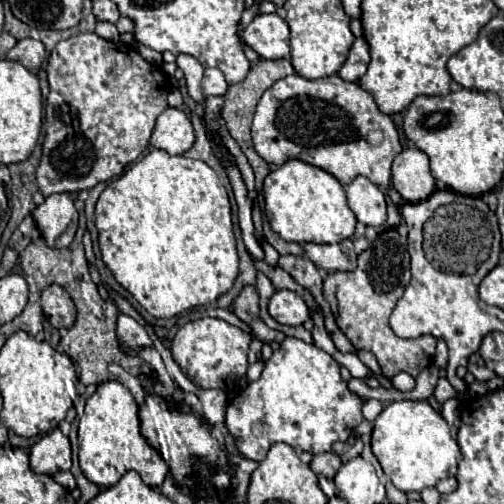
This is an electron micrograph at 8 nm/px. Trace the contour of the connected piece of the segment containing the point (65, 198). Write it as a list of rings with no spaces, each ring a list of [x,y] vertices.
[[[52,194],[36,210],[34,220],[48,246],[64,248],[74,240],[78,228],[78,210],[70,194]]]

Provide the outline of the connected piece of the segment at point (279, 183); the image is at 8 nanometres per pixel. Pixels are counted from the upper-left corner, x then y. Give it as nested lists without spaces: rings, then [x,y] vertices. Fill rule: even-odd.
[[[288,160],[266,176],[264,212],[272,230],[280,238],[298,244],[338,244],[350,238],[356,230],[356,216],[348,208],[346,192],[340,182],[332,174],[302,160]]]

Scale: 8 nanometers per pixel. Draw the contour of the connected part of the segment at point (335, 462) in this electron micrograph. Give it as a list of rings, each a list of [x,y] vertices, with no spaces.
[[[324,452],[324,454],[318,454],[312,458],[310,462],[310,468],[316,472],[316,474],[322,474],[326,478],[334,478],[334,474],[338,472],[338,468],[342,466],[340,458],[334,454],[334,452]]]

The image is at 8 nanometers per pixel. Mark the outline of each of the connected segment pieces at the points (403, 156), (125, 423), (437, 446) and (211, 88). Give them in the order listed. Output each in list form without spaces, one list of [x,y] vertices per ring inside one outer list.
[[[418,148],[402,150],[392,162],[392,186],[406,202],[422,202],[434,190],[430,160]]]
[[[118,380],[104,382],[86,400],[85,407],[78,425],[78,458],[84,476],[98,486],[114,486],[128,470],[136,470],[148,486],[160,486],[168,474],[168,464],[140,434],[138,404],[130,390]]]
[[[416,400],[392,402],[380,412],[374,420],[372,452],[384,474],[402,492],[422,492],[436,486],[442,478],[456,476],[460,460],[460,448],[452,440],[446,420],[428,402]]]
[[[206,68],[202,78],[204,96],[224,96],[228,90],[228,82],[218,68]]]

